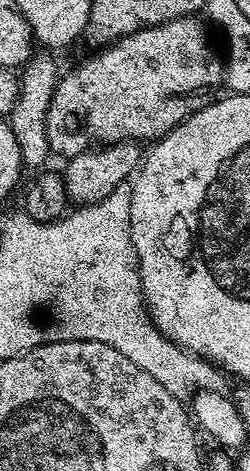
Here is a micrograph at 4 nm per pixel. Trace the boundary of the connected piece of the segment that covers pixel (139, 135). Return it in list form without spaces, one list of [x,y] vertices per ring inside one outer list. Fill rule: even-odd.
[[[195,16],[179,17],[161,25],[147,25],[137,33],[97,48],[93,57],[74,66],[65,77],[63,74],[57,80],[48,108],[46,135],[49,150],[53,154],[66,153],[71,158],[93,147],[114,145],[125,139],[135,143],[152,143],[165,137],[179,121],[184,121],[191,113],[207,105],[215,94],[212,92],[224,81],[224,67],[208,42],[205,22],[196,20],[200,19]]]

